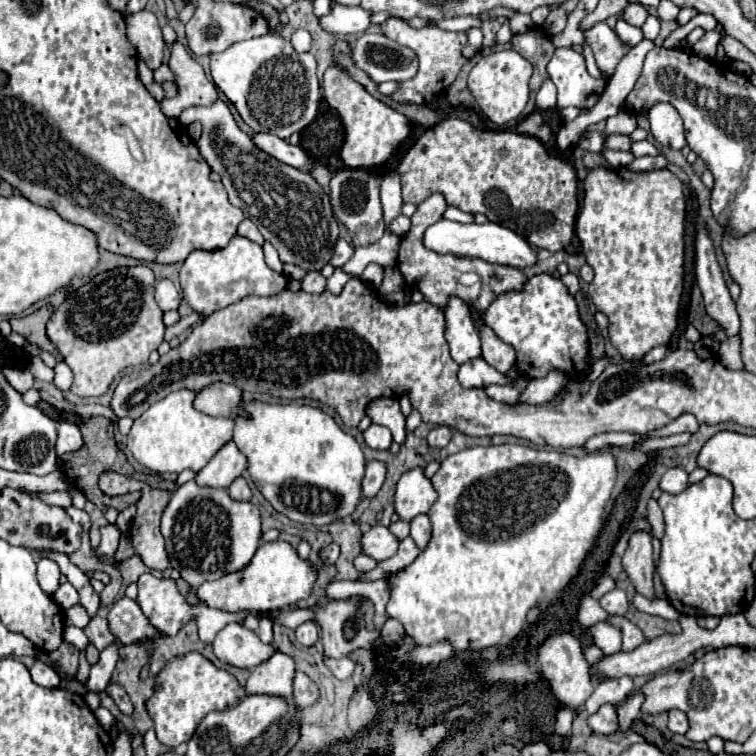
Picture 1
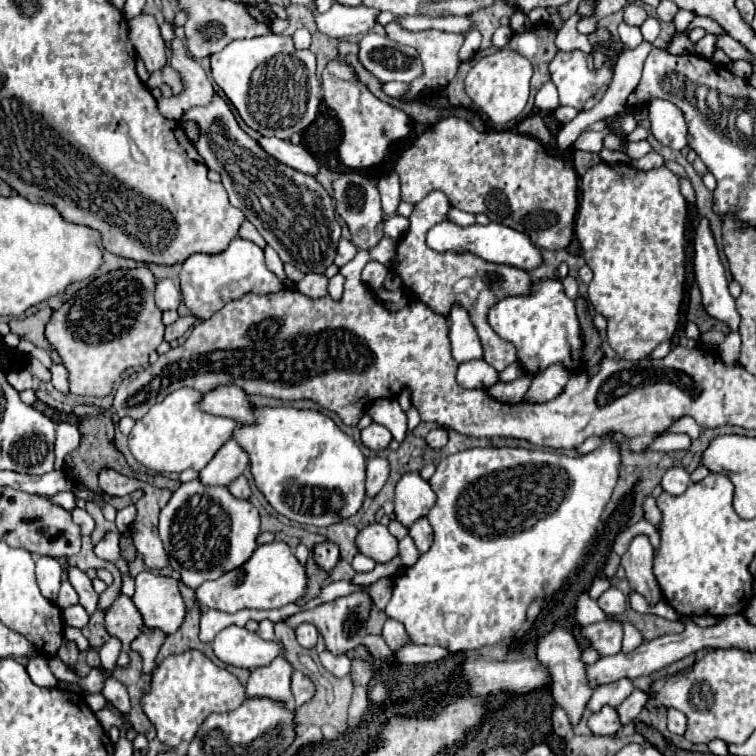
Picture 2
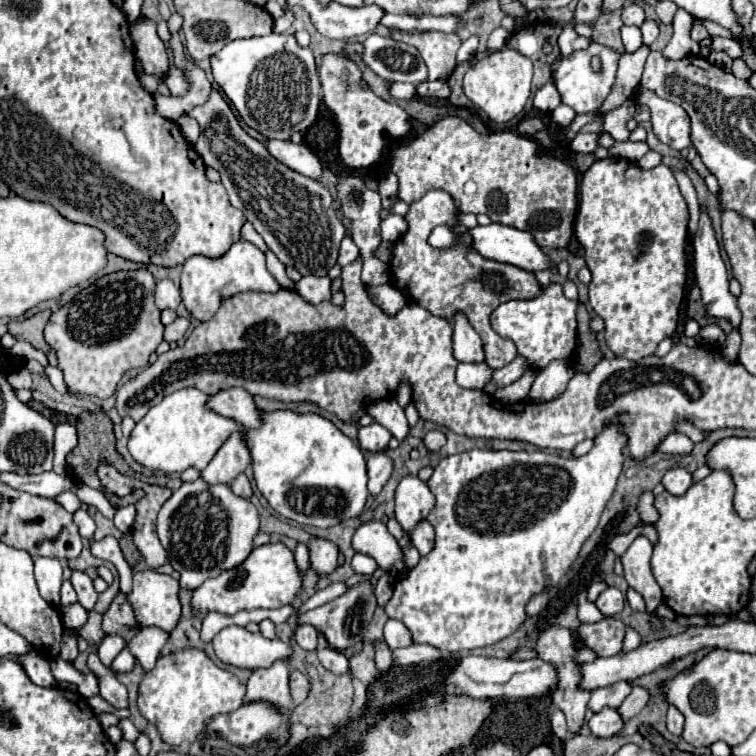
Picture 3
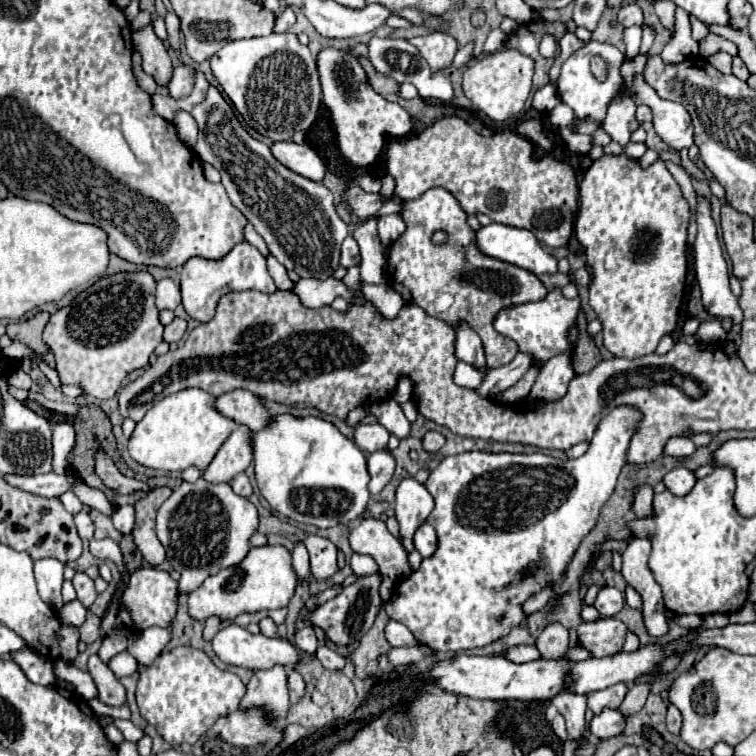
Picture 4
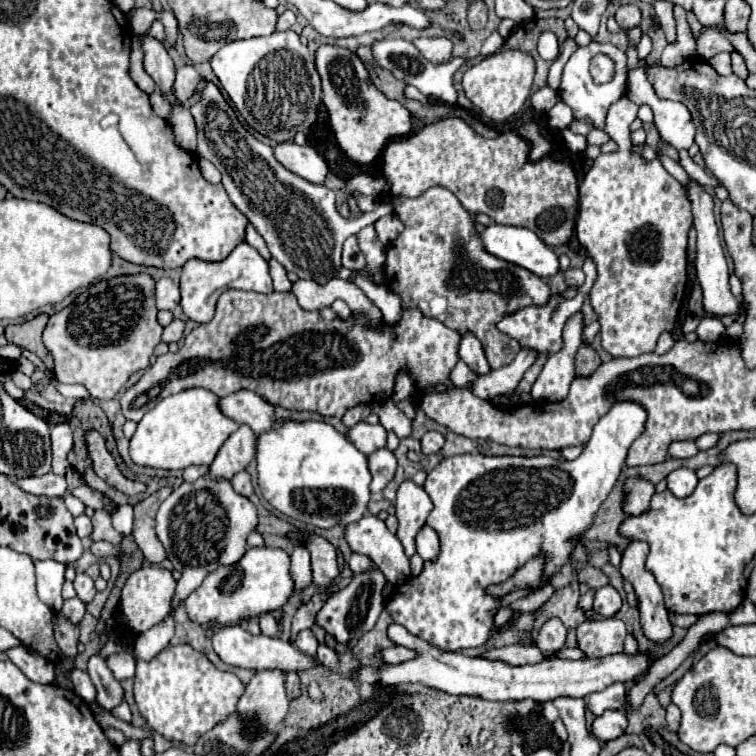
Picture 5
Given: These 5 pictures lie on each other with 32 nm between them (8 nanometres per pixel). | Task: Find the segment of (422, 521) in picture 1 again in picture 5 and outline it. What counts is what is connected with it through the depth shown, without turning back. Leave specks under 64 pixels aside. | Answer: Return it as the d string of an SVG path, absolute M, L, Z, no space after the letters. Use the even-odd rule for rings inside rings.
M424 526L418 536L416 536L416 548L418 554L428 562L428 560L436 560L438 552L440 552L440 540L436 536L436 532L430 526Z

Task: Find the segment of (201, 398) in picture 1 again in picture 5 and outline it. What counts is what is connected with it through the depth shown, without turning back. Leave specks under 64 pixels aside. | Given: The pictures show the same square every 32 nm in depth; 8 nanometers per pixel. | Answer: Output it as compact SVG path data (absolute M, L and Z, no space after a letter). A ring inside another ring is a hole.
M238 390L220 398L220 410L238 424L248 424L256 436L272 430L276 422L274 406L252 390Z

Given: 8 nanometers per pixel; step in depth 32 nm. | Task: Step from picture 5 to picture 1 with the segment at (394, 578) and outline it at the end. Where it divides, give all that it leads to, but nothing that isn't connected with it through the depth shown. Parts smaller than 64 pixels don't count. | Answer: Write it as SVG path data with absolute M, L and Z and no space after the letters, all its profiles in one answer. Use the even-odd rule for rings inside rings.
M376 524L368 532L364 532L360 538L360 544L362 544L362 552L374 558L376 562L388 560L398 552L396 536L392 536L392 532L382 524Z

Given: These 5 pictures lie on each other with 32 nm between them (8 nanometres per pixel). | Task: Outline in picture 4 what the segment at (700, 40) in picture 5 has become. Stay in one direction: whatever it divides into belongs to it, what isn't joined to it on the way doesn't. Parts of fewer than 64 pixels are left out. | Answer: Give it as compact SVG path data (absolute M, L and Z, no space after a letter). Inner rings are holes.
M708 32L698 44L700 44L700 56L702 58L708 58L708 56L712 56L716 52L728 52L730 56L738 54L738 48L730 40L722 38L718 34L712 34L712 32Z

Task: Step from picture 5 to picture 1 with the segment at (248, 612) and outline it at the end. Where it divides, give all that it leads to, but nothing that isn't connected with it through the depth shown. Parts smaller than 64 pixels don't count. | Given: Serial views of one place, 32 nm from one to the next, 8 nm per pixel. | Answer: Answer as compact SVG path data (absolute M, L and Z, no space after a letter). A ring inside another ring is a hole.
M276 540L276 542L260 544L256 554L248 562L248 568L222 576L220 580L214 580L214 582L204 582L196 590L196 596L206 606L218 608L224 612L240 612L240 610L264 612L264 610L284 608L288 604L296 604L308 598L314 580L316 580L316 572L310 566L310 562L302 560L288 542Z

